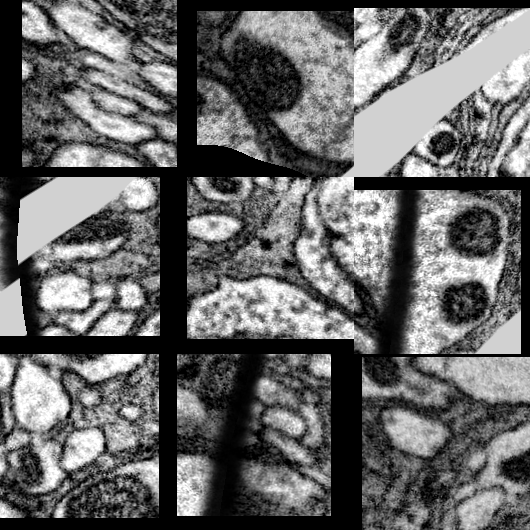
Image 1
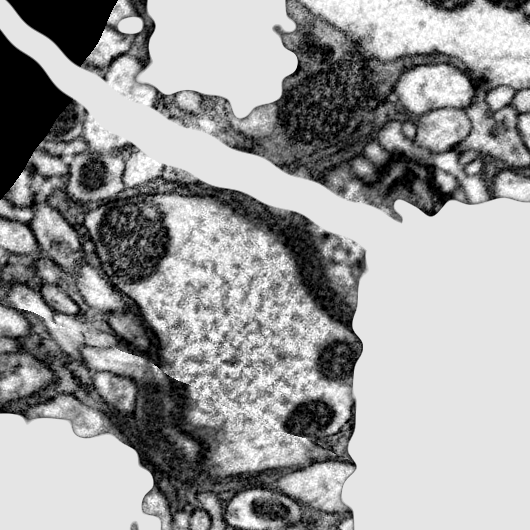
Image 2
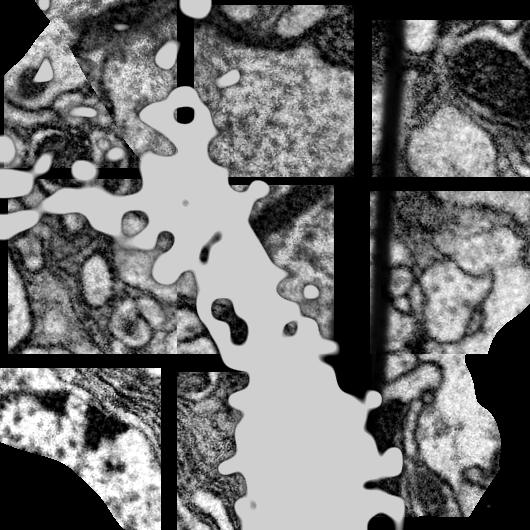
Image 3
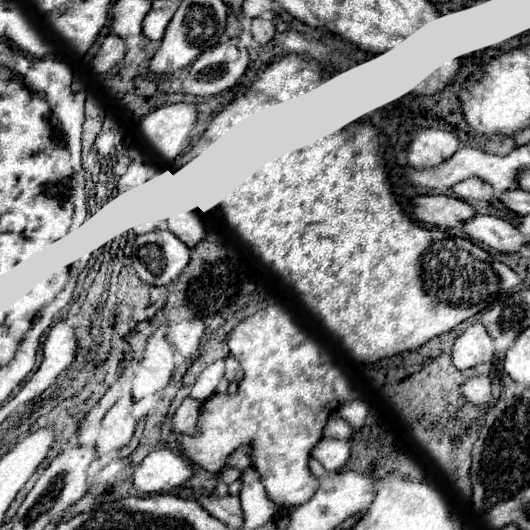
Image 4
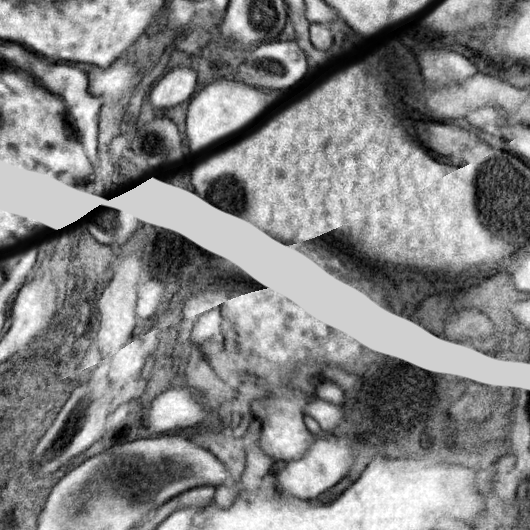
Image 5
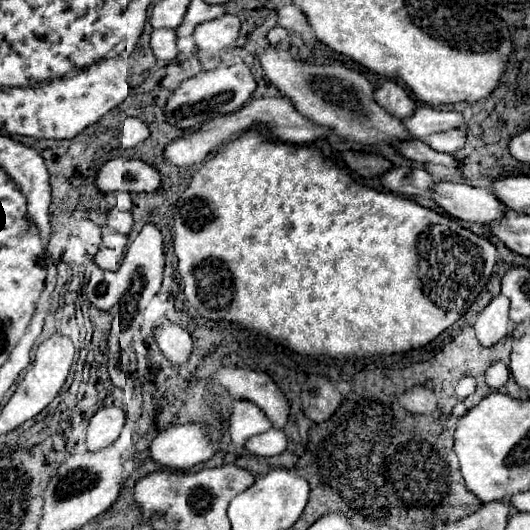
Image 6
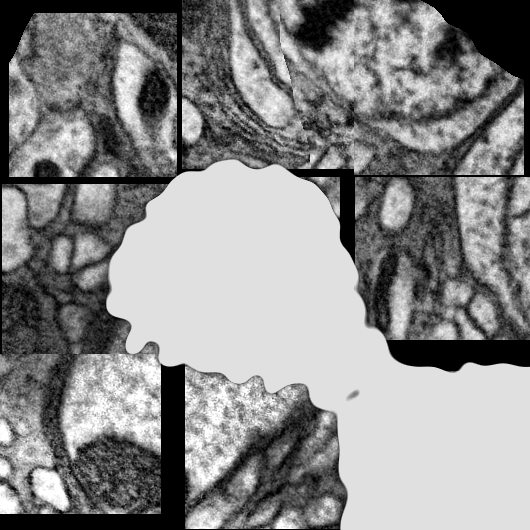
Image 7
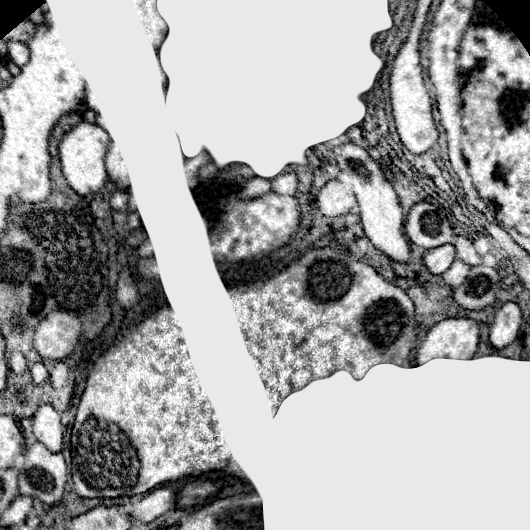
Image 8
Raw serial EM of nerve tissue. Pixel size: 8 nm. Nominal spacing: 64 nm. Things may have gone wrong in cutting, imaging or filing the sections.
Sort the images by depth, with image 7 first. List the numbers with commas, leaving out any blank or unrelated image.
7, 6, 1, 8, 2, 5, 4, 3

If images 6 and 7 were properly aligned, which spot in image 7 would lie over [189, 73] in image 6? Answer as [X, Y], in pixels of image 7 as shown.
[420, 298]

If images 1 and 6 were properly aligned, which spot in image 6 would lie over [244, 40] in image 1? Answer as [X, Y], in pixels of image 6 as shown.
[480, 45]

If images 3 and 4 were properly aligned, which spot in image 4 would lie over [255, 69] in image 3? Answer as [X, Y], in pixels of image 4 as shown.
[378, 206]

